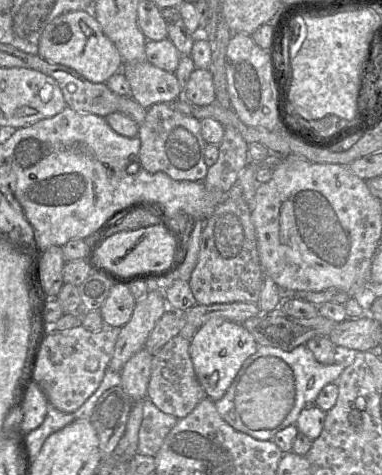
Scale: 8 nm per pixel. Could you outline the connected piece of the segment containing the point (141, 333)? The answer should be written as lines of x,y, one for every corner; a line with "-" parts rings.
162,290
148,291
145,296
136,301
131,319
118,330
117,341
114,347
113,356
109,362
109,369
120,372
125,363
138,351
144,348
149,334
157,321
169,310

